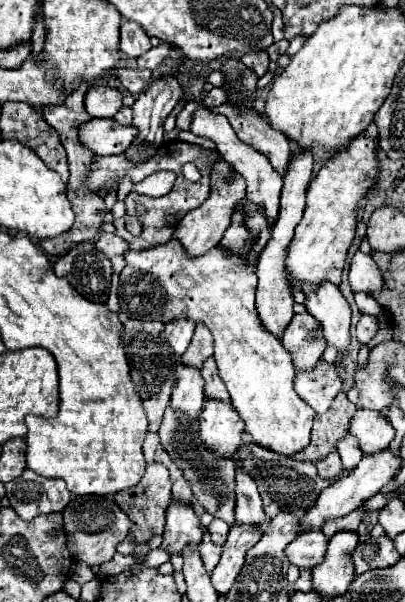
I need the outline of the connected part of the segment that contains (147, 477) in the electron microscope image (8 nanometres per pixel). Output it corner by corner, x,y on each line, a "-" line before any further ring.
150,463
146,467
146,473
142,477
142,481
136,485
136,487
130,487
128,491
120,491
114,495
118,507
130,517
132,521
132,527
130,527
130,533
126,535
124,541
118,543
118,553
122,555
130,555
134,551
136,545
144,543
144,539
150,539
154,535
162,535
164,531
164,513
166,513
166,507
172,499
172,493
170,493
170,487
172,487
172,481
170,481
170,475
168,475
168,469
162,465
162,463

